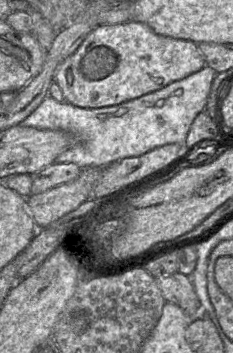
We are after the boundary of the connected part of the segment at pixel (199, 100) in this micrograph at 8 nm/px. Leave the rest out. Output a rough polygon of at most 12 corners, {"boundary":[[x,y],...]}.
{"boundary":[[216,71],[130,101],[47,96],[19,125],[77,138],[55,163],[105,167],[183,144]]}

